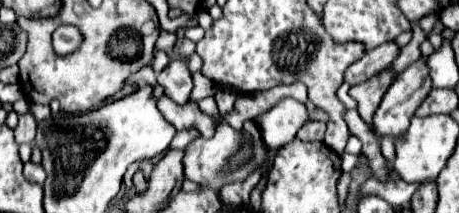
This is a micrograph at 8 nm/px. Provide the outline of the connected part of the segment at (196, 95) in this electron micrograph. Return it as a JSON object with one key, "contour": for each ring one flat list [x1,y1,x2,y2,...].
{"contour":[[195,73,193,75,193,81,195,81,195,87,193,87,191,95,189,95,189,101,195,101,197,103,197,101,201,101,207,95,215,95,215,91,217,91,215,83,209,81,203,73]]}

